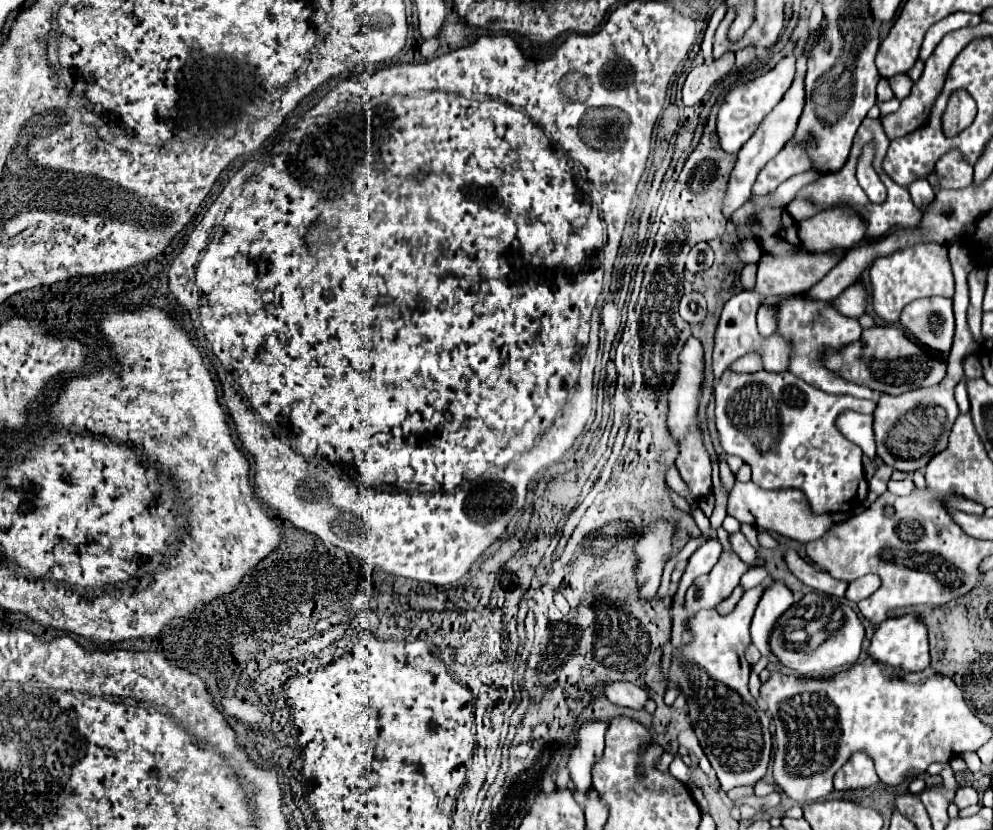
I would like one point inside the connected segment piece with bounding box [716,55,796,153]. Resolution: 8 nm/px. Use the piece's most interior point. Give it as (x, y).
(745, 106)

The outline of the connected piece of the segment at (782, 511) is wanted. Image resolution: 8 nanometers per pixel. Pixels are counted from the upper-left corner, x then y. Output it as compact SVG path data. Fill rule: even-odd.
M736 481L732 487L732 517L740 519L740 523L750 523L758 529L770 529L780 535L786 535L790 539L796 539L800 543L814 541L822 537L832 525L830 515L812 515L808 501L800 491L766 491L752 481L740 483Z

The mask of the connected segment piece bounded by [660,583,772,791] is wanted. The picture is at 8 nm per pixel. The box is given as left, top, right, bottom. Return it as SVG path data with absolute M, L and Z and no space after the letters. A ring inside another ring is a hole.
M766 583L746 591L736 609L726 617L708 609L696 613L688 621L690 643L674 647L668 661L664 661L664 655L660 657L662 677L674 683L680 689L680 693L686 695L686 701L690 705L690 723L712 769L716 771L722 791L758 783L766 775L770 763L770 719L748 691L750 665L744 657L744 651L750 645L748 627L764 589Z

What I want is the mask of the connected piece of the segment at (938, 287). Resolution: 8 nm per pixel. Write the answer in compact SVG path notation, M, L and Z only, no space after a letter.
M918 243L914 247L896 251L890 257L880 257L870 265L868 275L872 285L874 311L888 323L896 323L900 319L902 309L916 299L934 295L954 295L954 277L948 261L948 247L938 243Z

